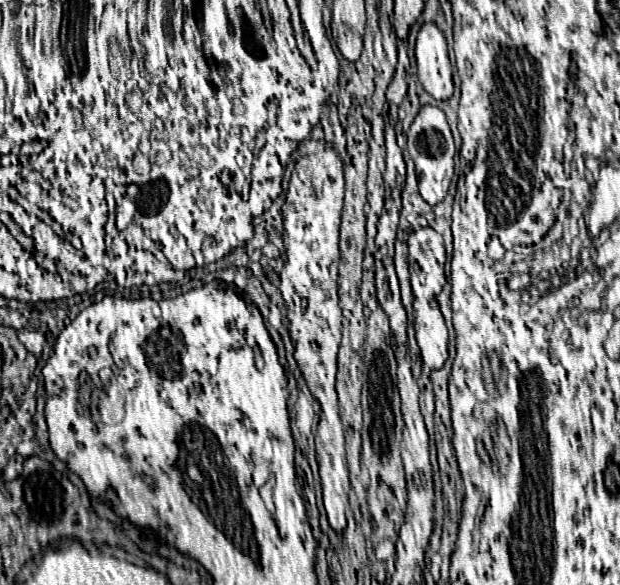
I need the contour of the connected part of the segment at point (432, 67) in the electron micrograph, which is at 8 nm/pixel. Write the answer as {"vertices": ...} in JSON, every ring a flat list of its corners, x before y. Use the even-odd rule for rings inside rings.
{"vertices":[[427,22,421,26,415,46,415,58,419,68,419,82,435,100,447,100,453,94,451,64,447,56,447,42,443,32]]}

